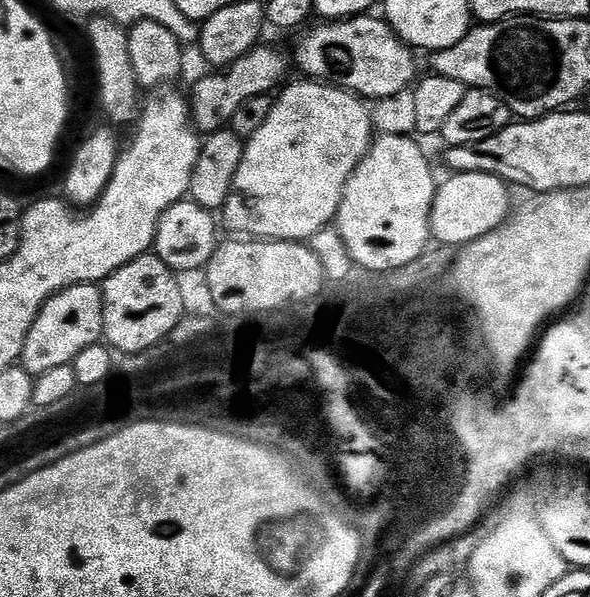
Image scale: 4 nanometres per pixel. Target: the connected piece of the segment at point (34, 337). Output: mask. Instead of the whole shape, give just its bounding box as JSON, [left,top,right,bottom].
[21,284,103,377]

